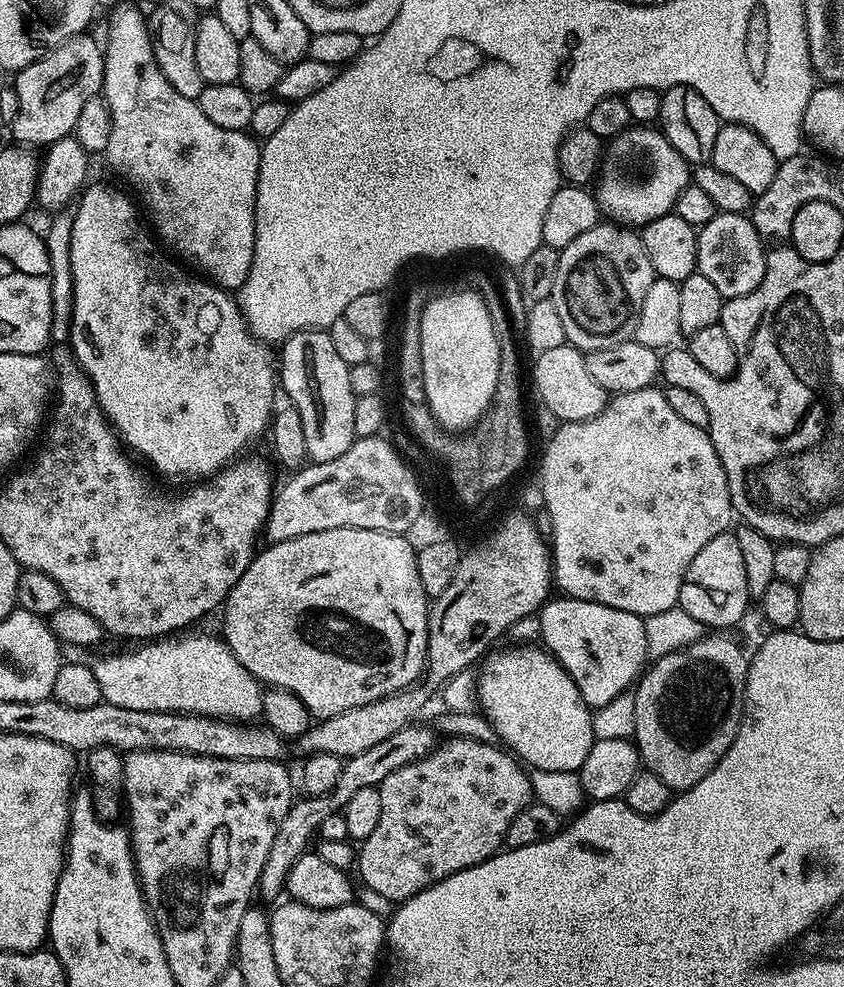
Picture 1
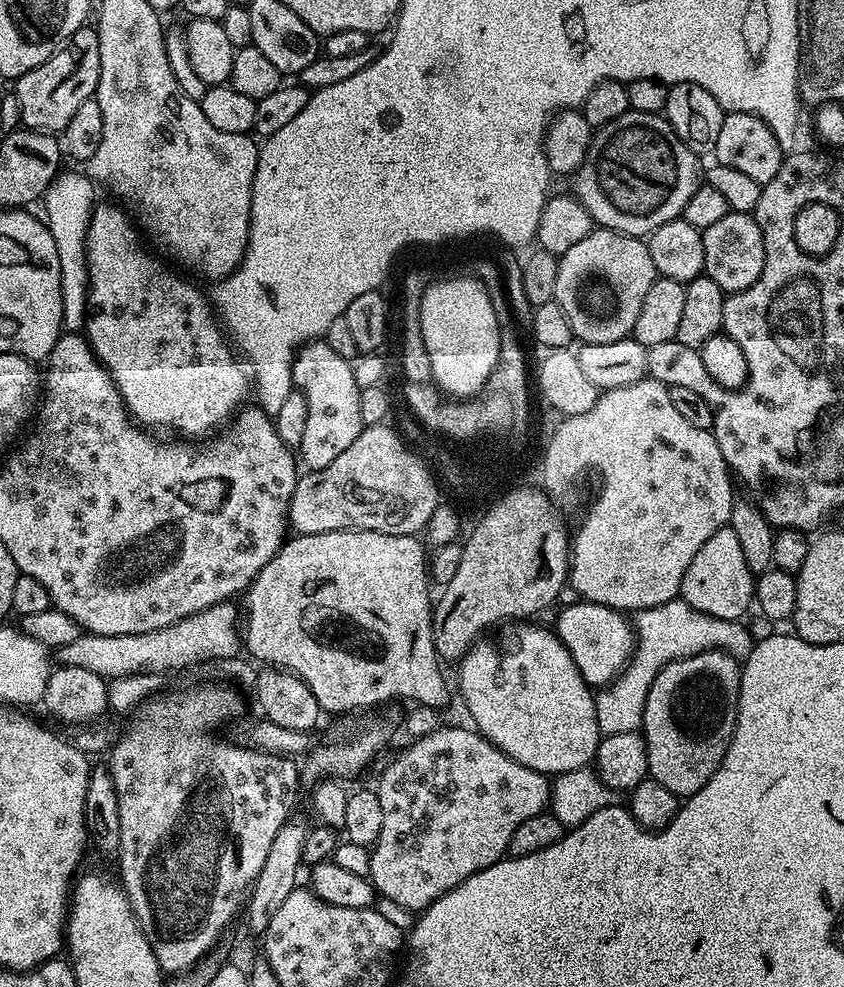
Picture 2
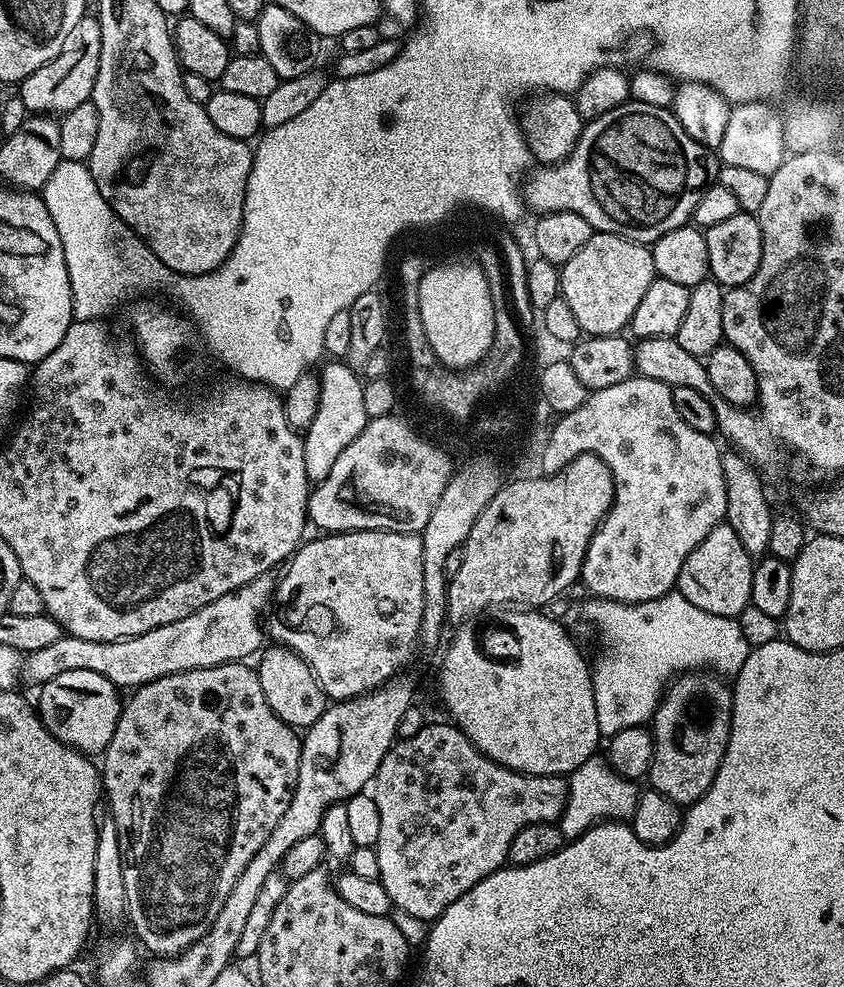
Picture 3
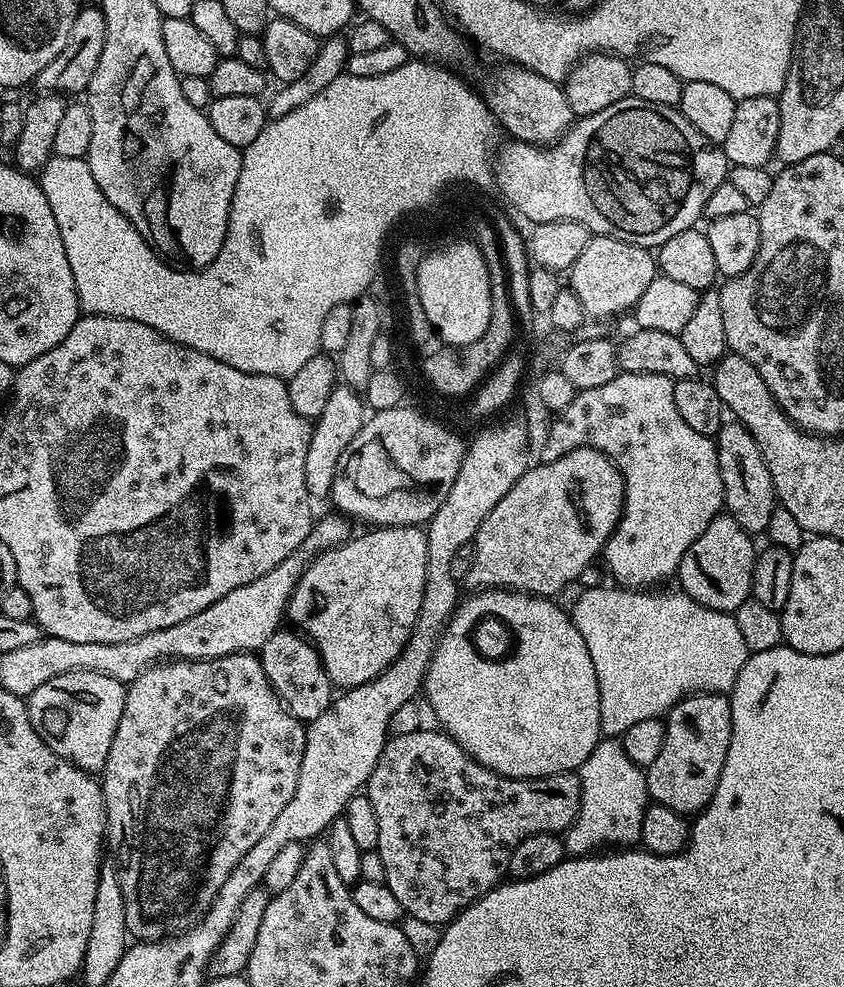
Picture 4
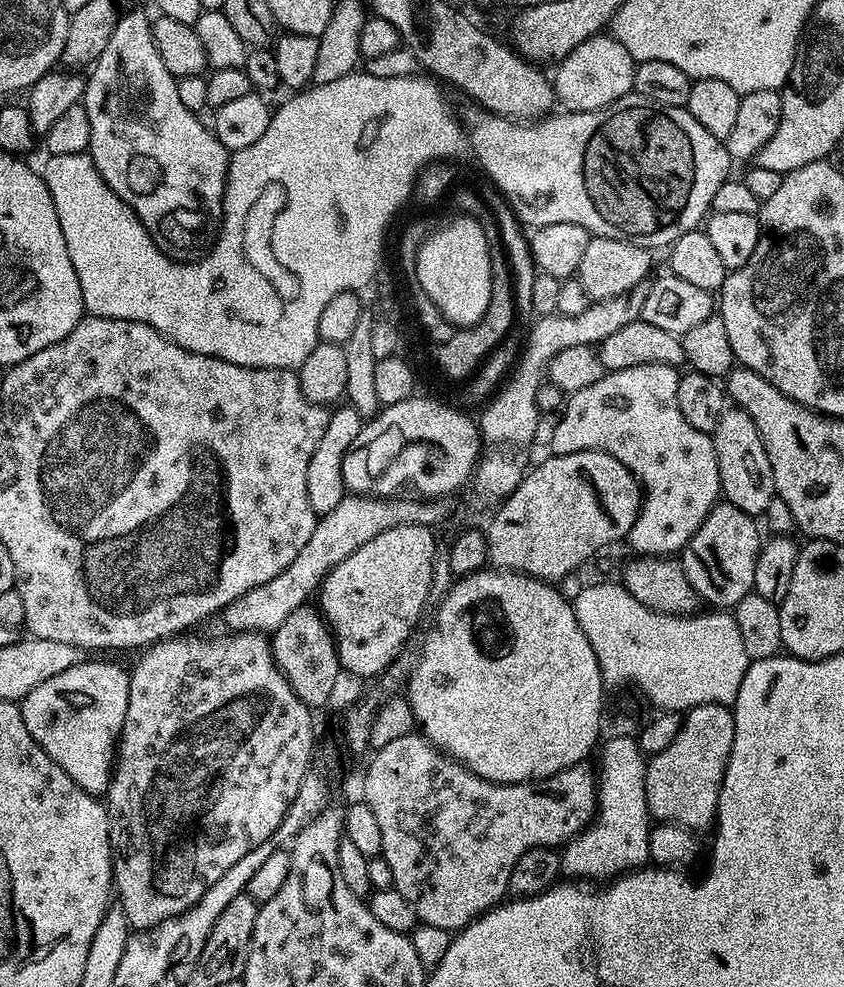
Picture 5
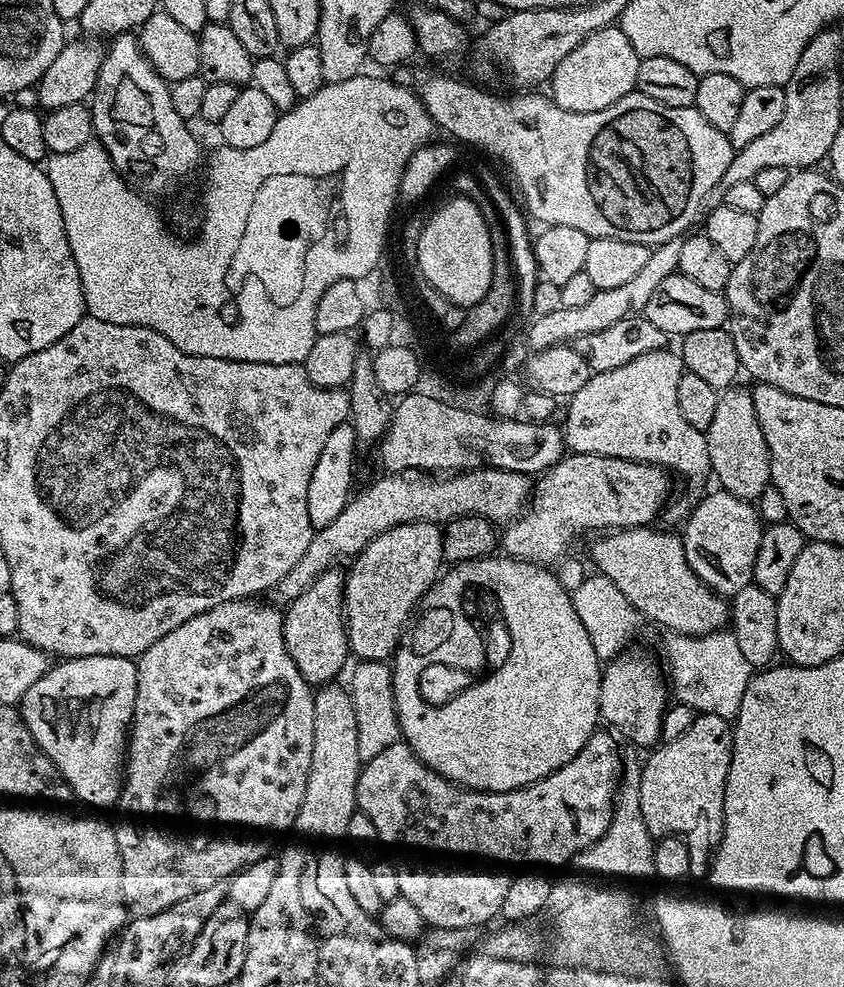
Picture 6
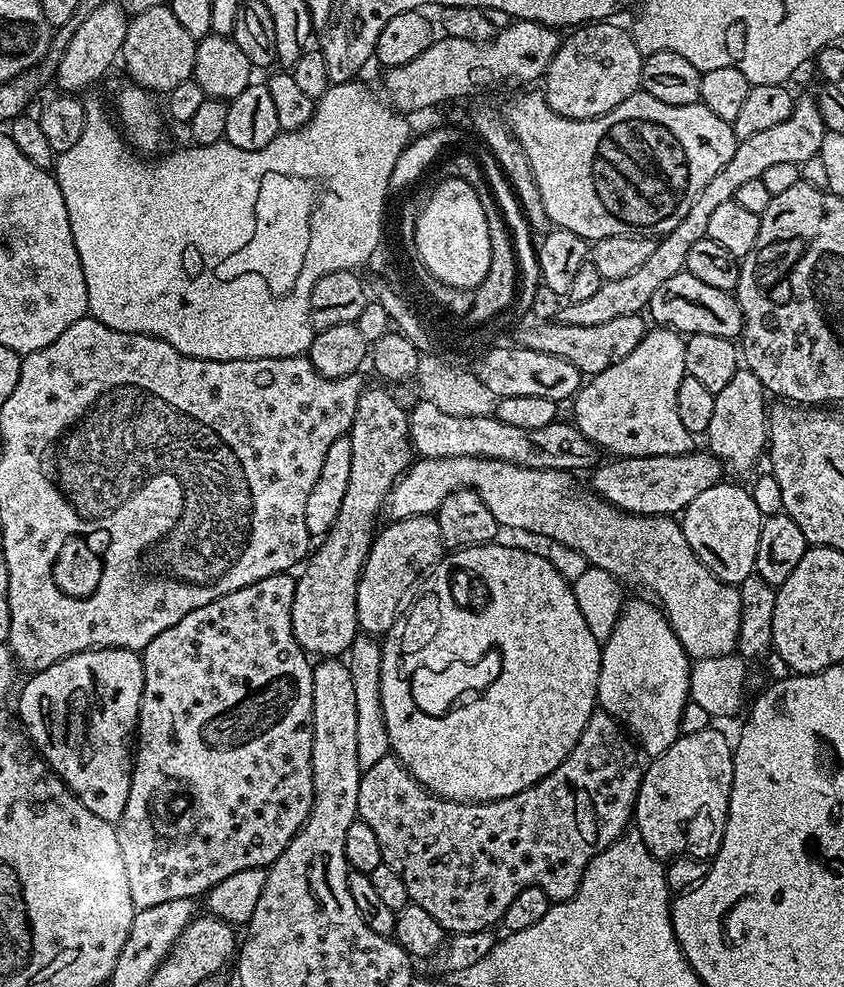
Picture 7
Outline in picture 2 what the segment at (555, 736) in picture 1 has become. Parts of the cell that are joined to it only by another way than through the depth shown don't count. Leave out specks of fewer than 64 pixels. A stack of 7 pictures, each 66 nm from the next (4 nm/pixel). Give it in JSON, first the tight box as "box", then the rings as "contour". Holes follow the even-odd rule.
{"box":[458,622,602,774],"contour":[[[508,622],[499,629],[499,632],[500,641],[497,642],[496,648],[483,648],[483,643],[477,642],[472,645],[471,650],[465,654],[463,660],[459,661],[458,664],[458,668],[460,668],[460,696],[464,699],[469,714],[472,715],[473,721],[471,720],[471,723],[476,731],[485,740],[489,740],[498,751],[505,752],[507,756],[514,758],[514,762],[518,762],[535,772],[559,774],[589,767],[595,761],[596,748],[600,744],[602,733],[596,717],[596,697],[593,689],[582,678],[578,666],[574,666],[574,658],[570,658],[570,652],[566,650],[566,646],[551,627],[539,628],[536,622]]]}

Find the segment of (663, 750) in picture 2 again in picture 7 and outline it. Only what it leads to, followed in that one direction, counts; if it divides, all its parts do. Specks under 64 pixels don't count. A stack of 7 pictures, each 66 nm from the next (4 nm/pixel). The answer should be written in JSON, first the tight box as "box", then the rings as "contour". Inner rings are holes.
{"box":[634,726,734,862],"contour":[[[716,726],[698,730],[698,734],[680,736],[661,756],[655,757],[652,764],[643,769],[640,789],[636,795],[634,830],[646,842],[650,854],[661,862],[667,862],[673,856],[693,856],[701,862],[715,857],[722,846],[728,817],[728,799],[734,782],[734,744],[727,740]]]}

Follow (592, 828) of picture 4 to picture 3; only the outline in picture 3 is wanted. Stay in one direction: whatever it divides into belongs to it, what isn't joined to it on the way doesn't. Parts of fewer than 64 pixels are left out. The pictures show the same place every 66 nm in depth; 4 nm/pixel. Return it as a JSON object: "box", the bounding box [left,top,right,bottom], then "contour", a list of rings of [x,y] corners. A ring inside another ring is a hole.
{"box":[558,755,641,841],"contour":[[[603,755],[591,756],[582,766],[578,766],[567,777],[568,804],[558,821],[565,841],[577,840],[582,834],[601,822],[631,821],[638,806],[641,789],[637,781],[628,780],[608,765]]]}

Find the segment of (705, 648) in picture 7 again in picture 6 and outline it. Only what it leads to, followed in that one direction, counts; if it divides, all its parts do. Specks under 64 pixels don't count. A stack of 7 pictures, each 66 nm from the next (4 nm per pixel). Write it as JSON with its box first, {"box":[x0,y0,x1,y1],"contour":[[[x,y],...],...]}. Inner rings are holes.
{"box":[278,466,730,636],"contour":[[[487,466],[474,468],[467,472],[444,474],[439,478],[422,472],[418,468],[403,468],[401,472],[388,472],[384,474],[381,480],[374,481],[369,488],[362,492],[357,491],[348,501],[346,510],[342,510],[342,514],[338,514],[338,518],[334,518],[334,522],[330,522],[330,526],[317,528],[313,531],[310,546],[306,546],[306,554],[302,554],[302,558],[298,558],[294,570],[290,570],[290,574],[286,574],[286,578],[282,578],[278,592],[281,592],[285,596],[285,601],[288,602],[298,598],[298,594],[302,594],[310,586],[310,582],[314,582],[314,578],[318,578],[318,574],[322,574],[330,567],[339,565],[341,563],[339,560],[348,562],[359,556],[360,551],[371,540],[378,538],[378,534],[386,534],[386,530],[390,530],[394,526],[402,526],[410,522],[430,522],[443,526],[449,520],[456,519],[457,516],[466,515],[485,516],[487,520],[493,522],[499,522],[499,520],[511,522],[520,515],[522,509],[527,505],[533,488],[533,481],[525,473],[507,472],[501,468],[489,468]],[[657,526],[642,528],[621,528],[601,535],[592,544],[592,560],[596,563],[595,571],[601,576],[610,578],[618,590],[634,606],[645,621],[653,620],[656,624],[668,628],[669,633],[678,636],[705,636],[711,632],[719,632],[729,623],[730,604],[700,577],[690,566],[686,558],[683,539],[672,532],[663,532]]]}

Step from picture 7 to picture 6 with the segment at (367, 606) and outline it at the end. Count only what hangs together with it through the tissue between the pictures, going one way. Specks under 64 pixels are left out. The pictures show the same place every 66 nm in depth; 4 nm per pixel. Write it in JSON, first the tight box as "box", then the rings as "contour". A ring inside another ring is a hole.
{"box":[344,522,444,661],"contour":[[[430,522],[394,526],[386,530],[386,534],[378,534],[378,538],[371,540],[351,561],[352,569],[347,569],[344,577],[344,622],[348,625],[348,646],[357,661],[387,661],[395,653],[414,609],[423,601],[424,593],[436,583],[442,572],[440,564],[444,563],[444,533],[441,525]]]}

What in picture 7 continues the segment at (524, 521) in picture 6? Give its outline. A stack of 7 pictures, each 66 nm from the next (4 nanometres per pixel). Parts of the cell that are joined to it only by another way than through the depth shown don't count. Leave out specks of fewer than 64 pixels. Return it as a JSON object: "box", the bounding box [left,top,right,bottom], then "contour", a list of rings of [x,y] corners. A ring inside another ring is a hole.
{"box":[591,450,726,516],"contour":[[[693,450],[680,456],[626,456],[609,461],[609,464],[601,463],[591,473],[591,491],[608,504],[635,516],[683,513],[684,508],[702,494],[702,490],[710,490],[710,486],[721,483],[726,476],[726,469],[719,458],[707,450]]]}

